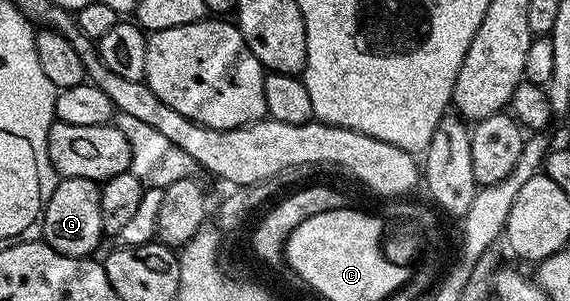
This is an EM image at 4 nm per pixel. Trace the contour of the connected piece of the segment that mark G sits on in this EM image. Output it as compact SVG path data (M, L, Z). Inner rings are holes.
M64 178L57 183L54 194L46 198L42 239L56 252L67 256L91 257L104 236L100 184L86 178Z

